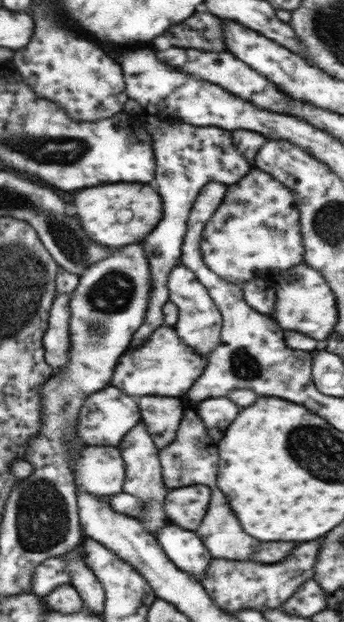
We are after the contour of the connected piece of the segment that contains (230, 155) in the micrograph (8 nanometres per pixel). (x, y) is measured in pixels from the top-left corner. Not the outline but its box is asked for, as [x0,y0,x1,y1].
[129,116,250,349]

